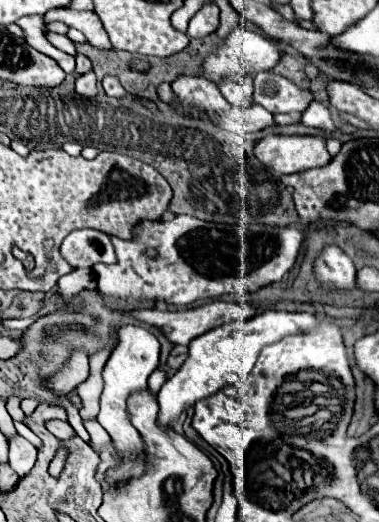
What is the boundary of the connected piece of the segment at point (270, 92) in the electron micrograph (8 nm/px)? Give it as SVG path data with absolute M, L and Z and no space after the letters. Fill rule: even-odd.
M265 71L257 73L255 77L253 99L263 105L269 113L303 113L311 99L311 93L307 89L299 89L289 79L277 73Z

